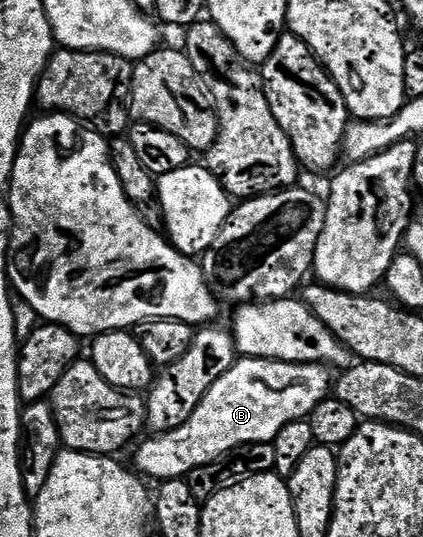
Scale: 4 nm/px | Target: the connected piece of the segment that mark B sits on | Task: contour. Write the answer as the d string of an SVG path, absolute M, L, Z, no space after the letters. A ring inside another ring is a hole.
M239 358L232 369L228 369L228 373L216 380L208 393L204 393L200 405L196 405L196 413L192 413L192 417L188 417L188 421L184 421L180 429L172 429L163 435L151 434L150 439L143 438L143 443L137 444L138 456L134 463L143 471L141 474L147 480L180 479L192 473L192 469L200 469L200 465L223 459L228 452L238 447L252 443L273 443L276 433L280 433L284 425L309 417L316 405L328 398L332 391L330 374L331 368L321 363L285 363L275 359Z

